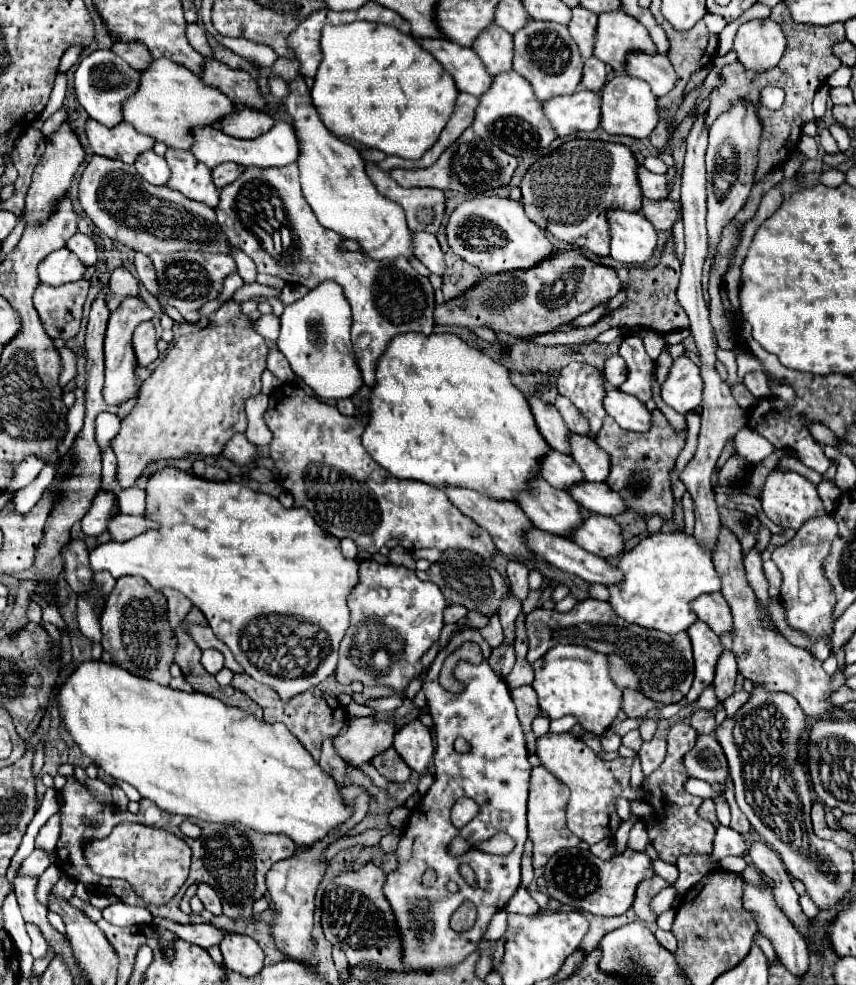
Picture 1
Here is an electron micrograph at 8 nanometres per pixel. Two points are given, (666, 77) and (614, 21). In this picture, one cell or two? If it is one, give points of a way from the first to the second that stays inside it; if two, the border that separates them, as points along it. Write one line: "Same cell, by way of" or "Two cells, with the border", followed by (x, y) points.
Two cells, with the border (625, 75), (625, 63), (629, 55), (633, 54), (634, 52), (641, 52), (650, 56), (655, 56), (659, 53)

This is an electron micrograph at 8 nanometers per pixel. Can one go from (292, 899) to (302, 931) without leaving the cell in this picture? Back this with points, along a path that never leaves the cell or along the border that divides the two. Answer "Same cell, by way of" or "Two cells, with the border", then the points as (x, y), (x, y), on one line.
Same cell, by way of (289, 915)

